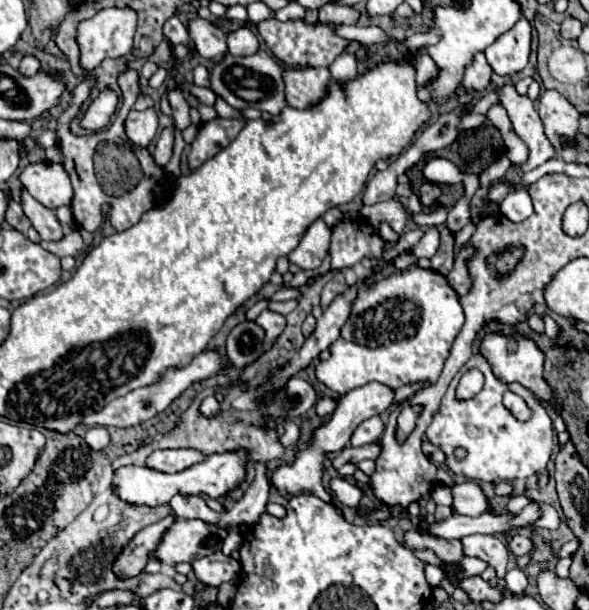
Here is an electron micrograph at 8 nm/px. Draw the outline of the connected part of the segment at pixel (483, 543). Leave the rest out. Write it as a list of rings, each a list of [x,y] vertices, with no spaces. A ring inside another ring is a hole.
[[[469,535],[461,539],[461,545],[465,555],[483,559],[489,567],[495,569],[497,579],[505,579],[509,549],[507,549],[507,543],[503,545],[503,541],[497,535]],[[503,567],[505,567],[505,573],[499,573],[503,571]]]

